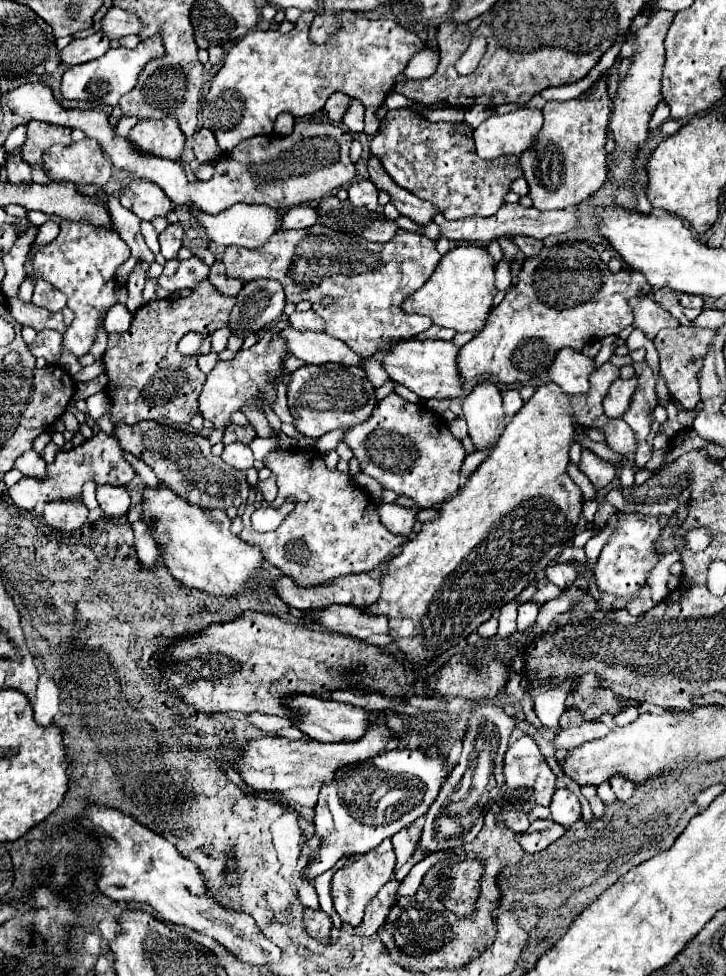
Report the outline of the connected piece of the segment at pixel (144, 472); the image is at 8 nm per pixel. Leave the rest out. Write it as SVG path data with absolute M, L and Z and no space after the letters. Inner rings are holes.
M126 453L126 459L130 459L132 461L132 465L134 465L134 471L142 477L142 481L150 487L150 489L164 489L166 485L162 485L160 481L158 481L158 477L154 475L154 471L144 463L144 461L138 461L134 455L130 455L130 453Z

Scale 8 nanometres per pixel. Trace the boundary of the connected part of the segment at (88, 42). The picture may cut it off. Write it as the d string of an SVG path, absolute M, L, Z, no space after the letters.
M94 33L86 39L74 39L70 45L66 45L60 51L60 59L68 65L78 65L78 63L88 63L92 59L102 57L110 49L110 39L106 33Z

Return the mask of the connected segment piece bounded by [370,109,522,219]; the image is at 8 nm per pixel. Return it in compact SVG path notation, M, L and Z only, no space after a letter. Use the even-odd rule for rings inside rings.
M394 109L386 113L386 129L378 131L370 143L372 153L380 159L386 173L392 177L396 185L402 189L414 193L420 199L426 199L434 205L438 205L440 213L446 219L462 219L470 215L478 217L490 217L494 215L502 205L504 197L510 193L510 183L522 175L520 159L518 157L498 157L498 161L482 161L474 153L474 141L470 133L452 133L458 131L472 131L466 123L454 125L454 123L432 123L424 117L420 117L412 109Z

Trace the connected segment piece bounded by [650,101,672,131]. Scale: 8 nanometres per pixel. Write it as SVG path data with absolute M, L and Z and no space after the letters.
M660 101L658 107L656 107L656 111L654 111L654 119L652 119L652 123L650 123L650 129L656 131L663 123L669 120L672 120L670 109L664 101Z

